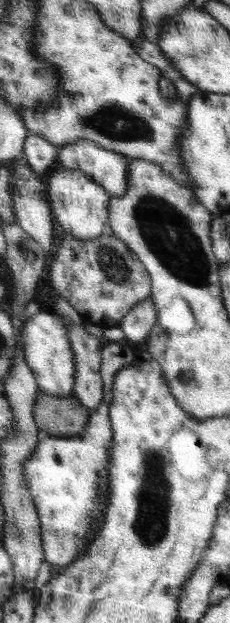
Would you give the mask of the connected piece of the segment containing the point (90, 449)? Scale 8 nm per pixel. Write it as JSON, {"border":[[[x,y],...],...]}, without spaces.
{"border":[[[121,339],[108,343],[108,345],[102,345],[100,375],[102,376],[102,384],[104,384],[104,399],[102,399],[102,405],[98,405],[96,409],[91,410],[83,433],[74,438],[41,436],[36,451],[32,451],[33,457],[30,457],[28,462],[22,466],[22,472],[24,472],[24,478],[26,478],[24,484],[28,484],[32,500],[36,504],[40,528],[42,528],[44,559],[51,565],[56,565],[56,567],[65,568],[86,554],[86,549],[92,543],[93,538],[98,537],[96,530],[92,529],[101,529],[104,522],[109,500],[100,502],[100,493],[102,493],[102,487],[109,489],[106,481],[110,479],[110,447],[112,447],[113,441],[112,426],[110,425],[109,412],[106,406],[109,405],[109,401],[112,399],[112,385],[115,375],[120,369],[132,365],[132,361],[134,361],[132,346],[129,342],[128,339]]]}

